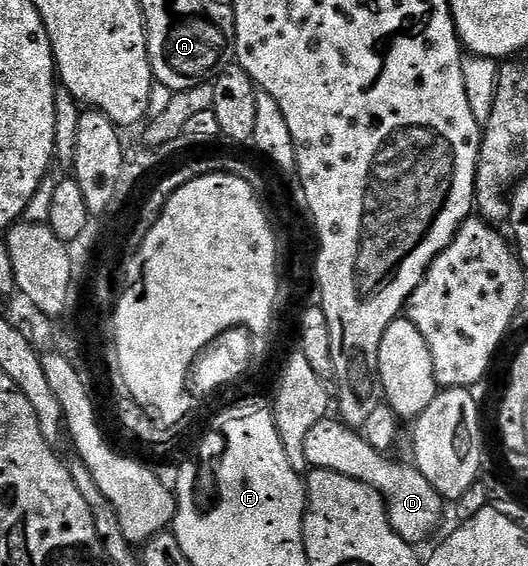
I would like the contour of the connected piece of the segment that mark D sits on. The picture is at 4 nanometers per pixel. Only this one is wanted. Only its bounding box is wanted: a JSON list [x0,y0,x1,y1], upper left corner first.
[305,418,445,546]

